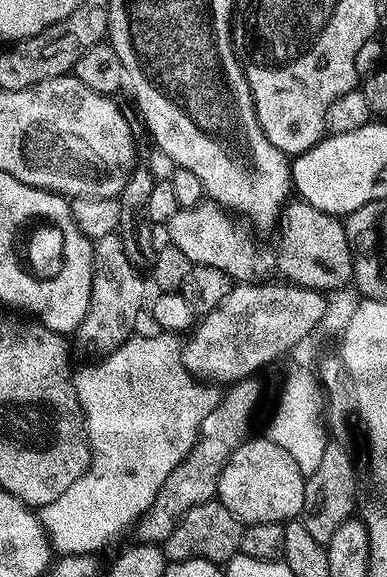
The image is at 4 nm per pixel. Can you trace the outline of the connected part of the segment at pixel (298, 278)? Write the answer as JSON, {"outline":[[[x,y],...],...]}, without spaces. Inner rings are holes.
{"outline":[[[291,199],[278,214],[279,221],[279,273],[280,278],[289,279],[290,284],[303,285],[306,289],[343,289],[352,284],[355,275],[355,254],[351,251],[351,240],[347,237],[344,222],[336,214],[326,213],[302,199]]]}

